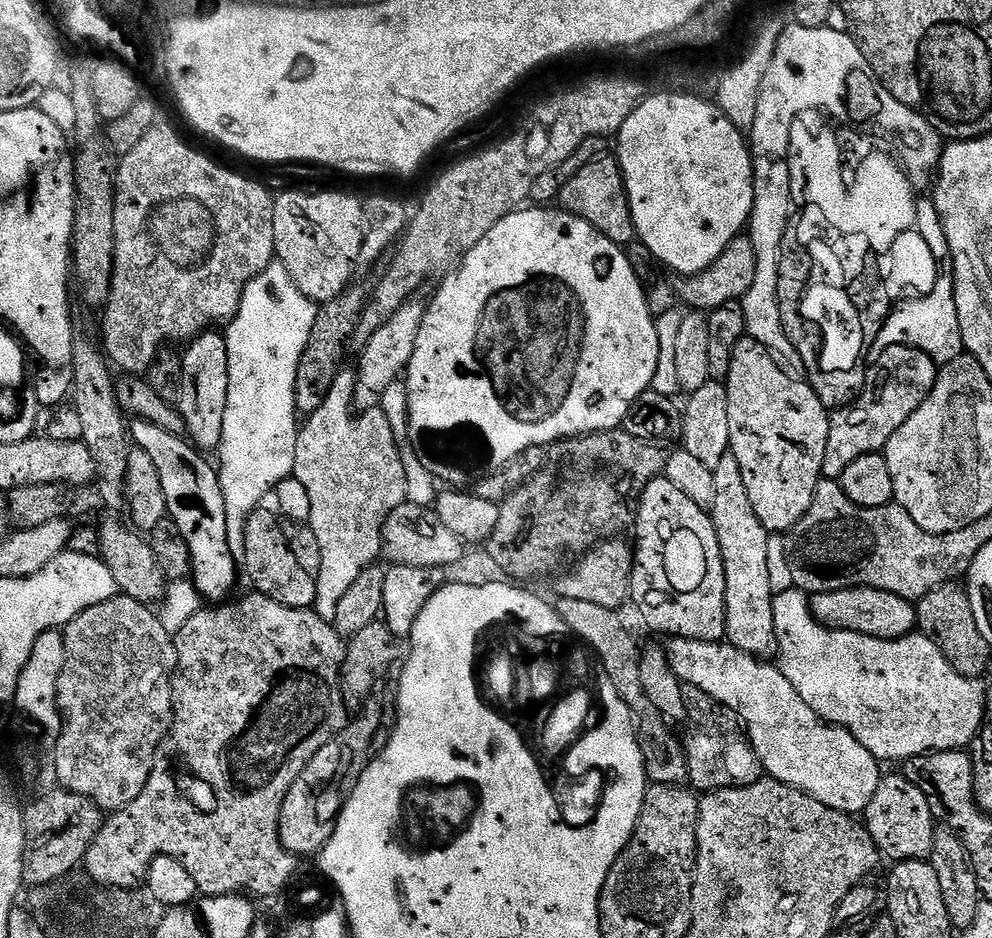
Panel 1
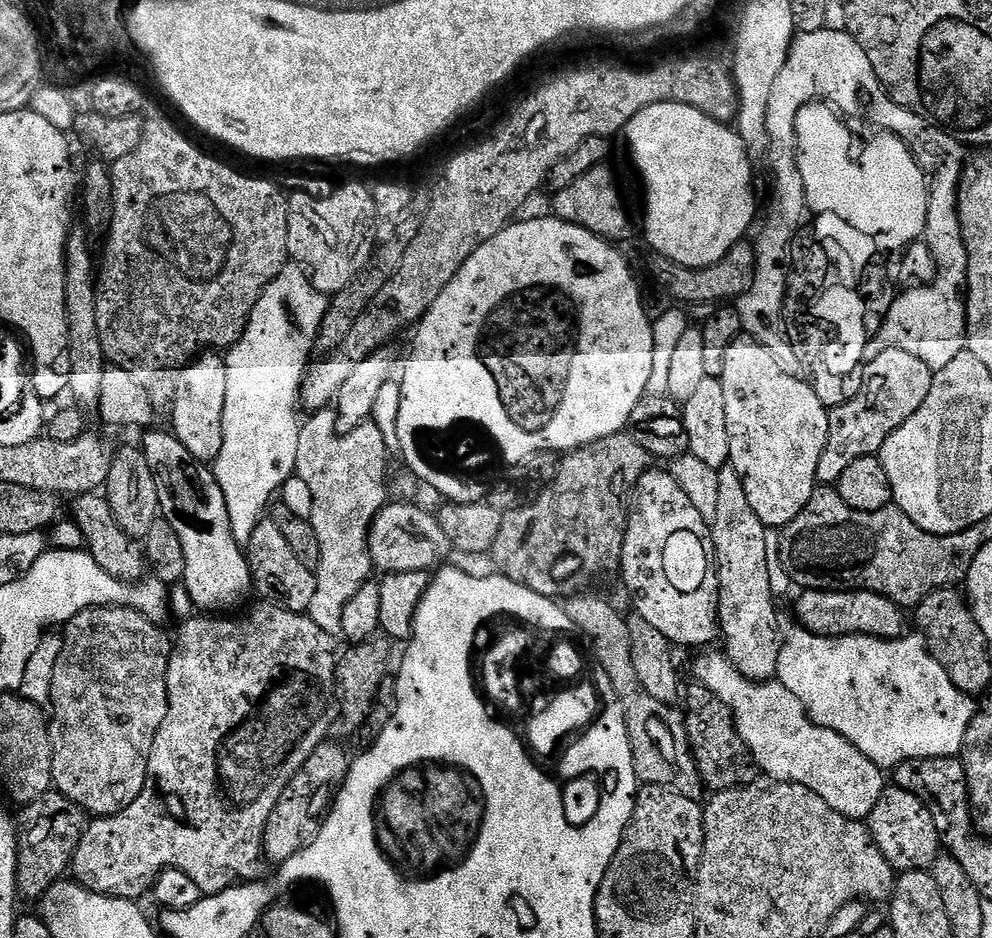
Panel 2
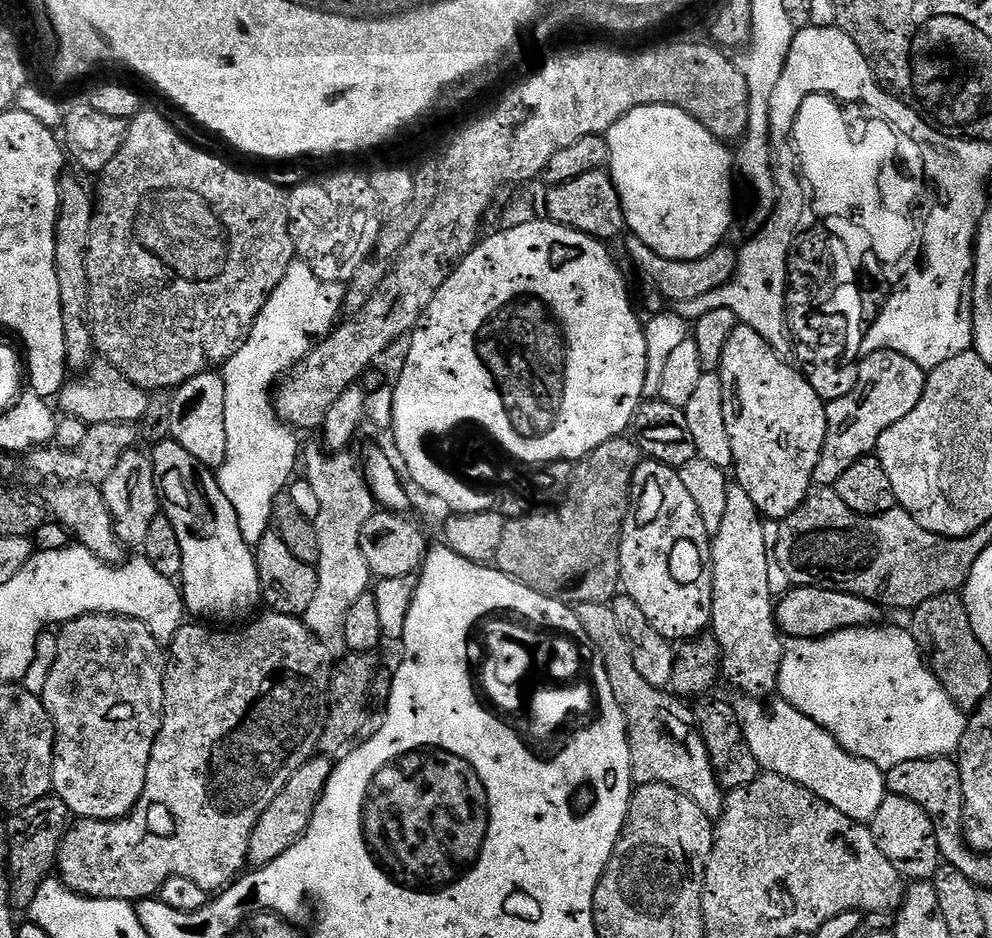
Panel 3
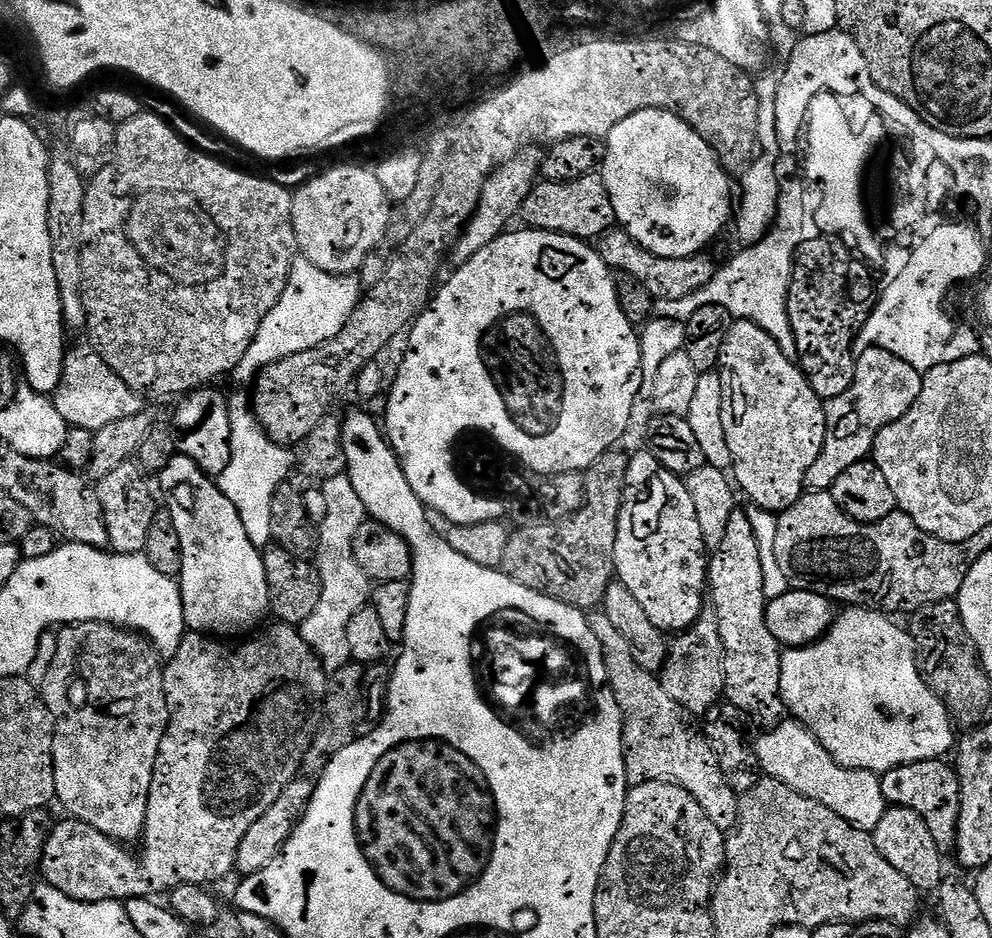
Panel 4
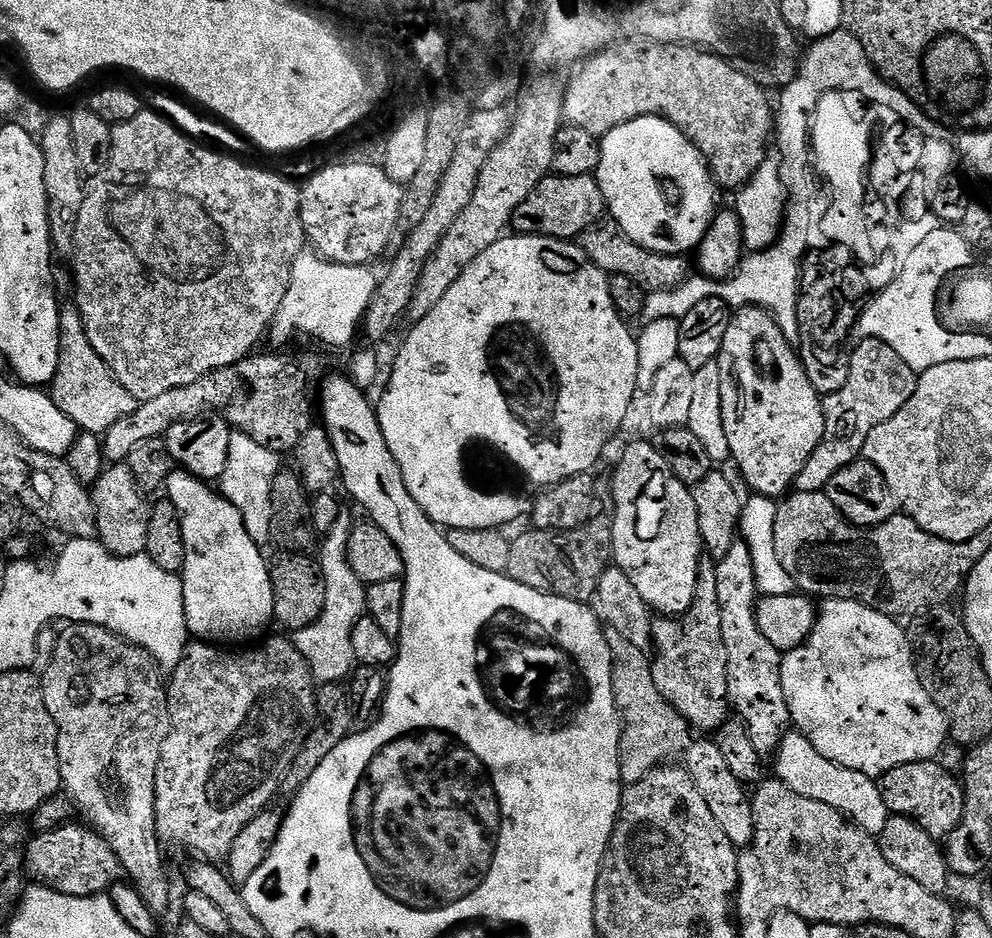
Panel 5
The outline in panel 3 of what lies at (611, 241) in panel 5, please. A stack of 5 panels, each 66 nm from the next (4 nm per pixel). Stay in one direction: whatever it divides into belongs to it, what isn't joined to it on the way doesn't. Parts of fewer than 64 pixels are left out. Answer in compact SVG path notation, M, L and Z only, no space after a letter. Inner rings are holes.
M629 235L623 241L628 256L648 275L648 280L670 302L689 302L690 299L699 298L709 294L712 290L718 290L723 284L730 283L736 273L737 249L729 246L716 248L710 254L706 254L697 260L671 260L646 246L634 235Z

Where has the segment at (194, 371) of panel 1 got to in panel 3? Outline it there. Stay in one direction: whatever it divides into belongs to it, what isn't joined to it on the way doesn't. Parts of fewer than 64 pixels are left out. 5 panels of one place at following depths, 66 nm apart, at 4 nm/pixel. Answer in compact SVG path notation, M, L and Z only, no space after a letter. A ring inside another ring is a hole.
M209 370L190 378L172 392L171 439L194 454L202 466L218 470L226 462L226 386L219 371Z

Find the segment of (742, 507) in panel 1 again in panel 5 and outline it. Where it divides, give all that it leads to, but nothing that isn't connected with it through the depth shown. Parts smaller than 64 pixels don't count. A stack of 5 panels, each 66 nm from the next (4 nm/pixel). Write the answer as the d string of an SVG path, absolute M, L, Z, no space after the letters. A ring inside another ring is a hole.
M737 538L726 556L715 561L714 567L718 578L718 606L722 610L722 642L726 646L726 658L728 659L728 702L734 709L735 715L743 720L744 725L750 730L750 742L754 742L754 750L758 750L760 757L768 758L775 753L790 731L792 715L786 706L786 694L782 694L782 674L780 662L782 653L770 646L766 634L758 630L758 618L756 617L756 560L753 549Z

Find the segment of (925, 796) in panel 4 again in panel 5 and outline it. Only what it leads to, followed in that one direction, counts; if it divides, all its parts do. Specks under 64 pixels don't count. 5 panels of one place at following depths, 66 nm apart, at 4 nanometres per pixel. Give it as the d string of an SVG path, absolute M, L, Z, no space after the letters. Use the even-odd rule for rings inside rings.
M930 759L894 766L879 777L878 783L882 802L886 802L891 815L910 818L927 832L947 834L953 832L962 822L966 811L966 795L964 796L959 778L936 763L940 762Z

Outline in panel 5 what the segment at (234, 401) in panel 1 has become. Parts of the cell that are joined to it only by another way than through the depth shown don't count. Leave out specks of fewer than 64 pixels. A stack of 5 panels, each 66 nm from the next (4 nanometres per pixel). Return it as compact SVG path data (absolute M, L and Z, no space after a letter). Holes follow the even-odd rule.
M315 250L300 252L290 274L290 290L286 290L282 306L278 306L270 336L276 340L288 340L295 332L301 332L332 348L346 347L356 332L358 336L361 331L364 316L376 293L378 276L372 270L362 264L335 264ZM233 431L230 438L230 458L223 476L218 481L219 491L240 511L246 530L255 544L264 546L272 540L272 503L270 490L282 467L281 457L275 452L258 446L254 438Z

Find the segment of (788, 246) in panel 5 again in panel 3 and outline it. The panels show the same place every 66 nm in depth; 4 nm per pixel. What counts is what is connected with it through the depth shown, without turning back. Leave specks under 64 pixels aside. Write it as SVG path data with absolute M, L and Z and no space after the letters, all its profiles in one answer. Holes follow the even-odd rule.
M790 182L783 183L775 185L774 207L768 220L758 228L757 236L739 249L736 273L732 281L709 294L690 299L689 302L675 303L674 311L684 321L694 324L698 318L713 310L728 309L735 314L739 323L750 326L762 338L766 338L780 356L788 358L793 355L794 346L787 324L786 295L782 292L784 256L803 211L798 200L797 187Z

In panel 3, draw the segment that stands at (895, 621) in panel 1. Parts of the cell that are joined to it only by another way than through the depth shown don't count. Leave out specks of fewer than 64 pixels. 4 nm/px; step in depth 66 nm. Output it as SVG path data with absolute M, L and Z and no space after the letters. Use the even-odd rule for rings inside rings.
M793 587L776 604L776 624L785 637L793 640L820 640L847 628L870 628L881 623L879 604L858 598L849 592L835 592L821 588Z

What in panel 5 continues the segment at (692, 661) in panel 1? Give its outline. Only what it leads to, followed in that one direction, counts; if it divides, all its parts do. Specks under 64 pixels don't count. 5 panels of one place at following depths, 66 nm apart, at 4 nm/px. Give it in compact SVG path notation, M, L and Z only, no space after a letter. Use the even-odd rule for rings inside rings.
M795 730L789 731L774 753L775 760L775 775L783 784L790 786L790 790L806 798L814 798L814 802L826 802L826 806L838 810L867 832L879 834L886 826L890 813L886 802L882 802L879 783L858 770L835 764L830 758L823 756L807 736L802 736Z

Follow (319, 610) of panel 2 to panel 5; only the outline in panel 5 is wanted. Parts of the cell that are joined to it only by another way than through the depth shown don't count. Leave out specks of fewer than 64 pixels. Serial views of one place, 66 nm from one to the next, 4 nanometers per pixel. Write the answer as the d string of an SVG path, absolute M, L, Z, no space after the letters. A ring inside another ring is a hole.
M342 514L323 537L318 548L318 553L320 552L318 563L326 582L326 606L322 606L322 614L318 614L313 624L295 629L294 632L294 643L298 654L306 658L313 680L324 686L347 681L357 667L350 634L354 634L354 626L358 626L358 622L366 614L368 589L360 581L358 574L354 574L348 561L348 543L353 527L354 520L351 520L348 514Z

